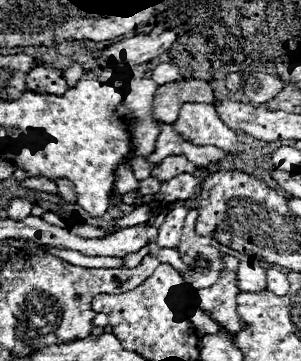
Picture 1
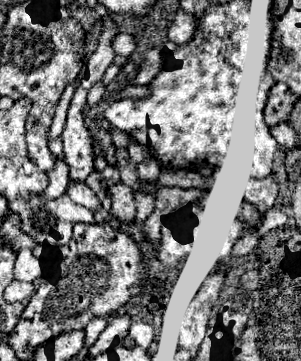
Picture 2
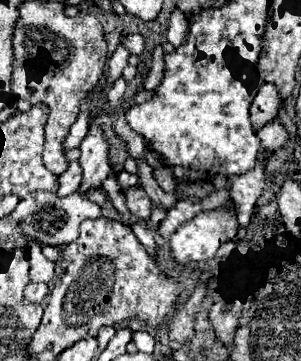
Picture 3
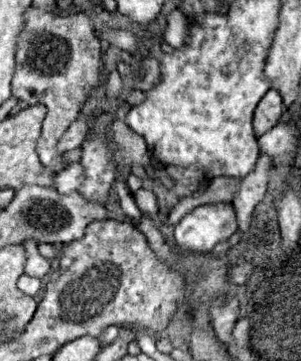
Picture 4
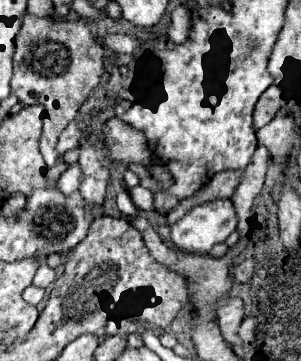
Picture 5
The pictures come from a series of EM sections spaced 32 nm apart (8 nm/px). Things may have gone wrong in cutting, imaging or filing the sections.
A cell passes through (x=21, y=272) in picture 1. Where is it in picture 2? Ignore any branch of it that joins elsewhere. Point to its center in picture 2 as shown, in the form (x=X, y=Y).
(x=43, y=56)

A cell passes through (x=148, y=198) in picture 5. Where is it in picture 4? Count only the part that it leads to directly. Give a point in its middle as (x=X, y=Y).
(x=149, y=204)

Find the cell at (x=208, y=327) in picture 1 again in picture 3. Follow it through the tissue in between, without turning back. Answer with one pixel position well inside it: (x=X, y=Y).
(x=3, y=207)

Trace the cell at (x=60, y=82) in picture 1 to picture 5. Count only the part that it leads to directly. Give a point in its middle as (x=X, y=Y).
(x=270, y=102)

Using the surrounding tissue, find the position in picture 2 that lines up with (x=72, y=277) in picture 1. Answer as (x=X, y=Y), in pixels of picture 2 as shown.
(x=55, y=82)

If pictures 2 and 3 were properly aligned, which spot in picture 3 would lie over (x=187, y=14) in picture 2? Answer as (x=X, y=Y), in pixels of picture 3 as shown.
(x=183, y=18)

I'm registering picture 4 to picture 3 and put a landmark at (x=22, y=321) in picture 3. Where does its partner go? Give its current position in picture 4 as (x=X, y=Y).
(x=15, y=313)

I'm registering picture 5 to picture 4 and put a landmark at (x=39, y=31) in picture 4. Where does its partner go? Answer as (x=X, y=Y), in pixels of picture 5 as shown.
(x=35, y=34)

